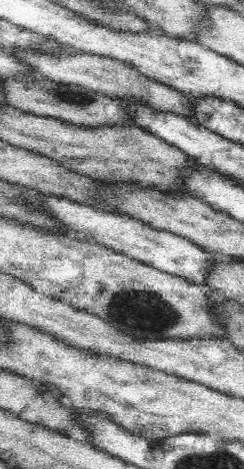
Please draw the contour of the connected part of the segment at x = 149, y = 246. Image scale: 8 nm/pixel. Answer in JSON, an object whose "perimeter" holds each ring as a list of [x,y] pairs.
{"perimeter":[[[23,189],[25,203],[38,203],[52,215],[57,222],[63,222],[73,233],[87,240],[105,246],[113,251],[139,260],[143,264],[159,269],[161,272],[184,278],[195,285],[205,284],[208,273],[212,272],[215,258],[202,247],[173,233],[151,228],[151,225],[132,219],[119,212],[105,212],[59,198],[49,193],[38,192],[36,189]]]}

